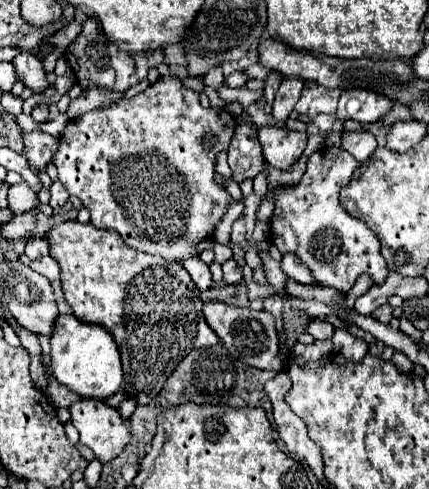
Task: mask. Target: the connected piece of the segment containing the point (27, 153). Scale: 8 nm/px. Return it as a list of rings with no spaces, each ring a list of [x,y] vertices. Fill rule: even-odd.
[[[32,130],[32,132],[24,132],[24,152],[22,156],[28,160],[30,170],[34,170],[34,174],[40,174],[46,170],[48,162],[52,162],[56,148],[58,148],[58,140],[42,130]]]

